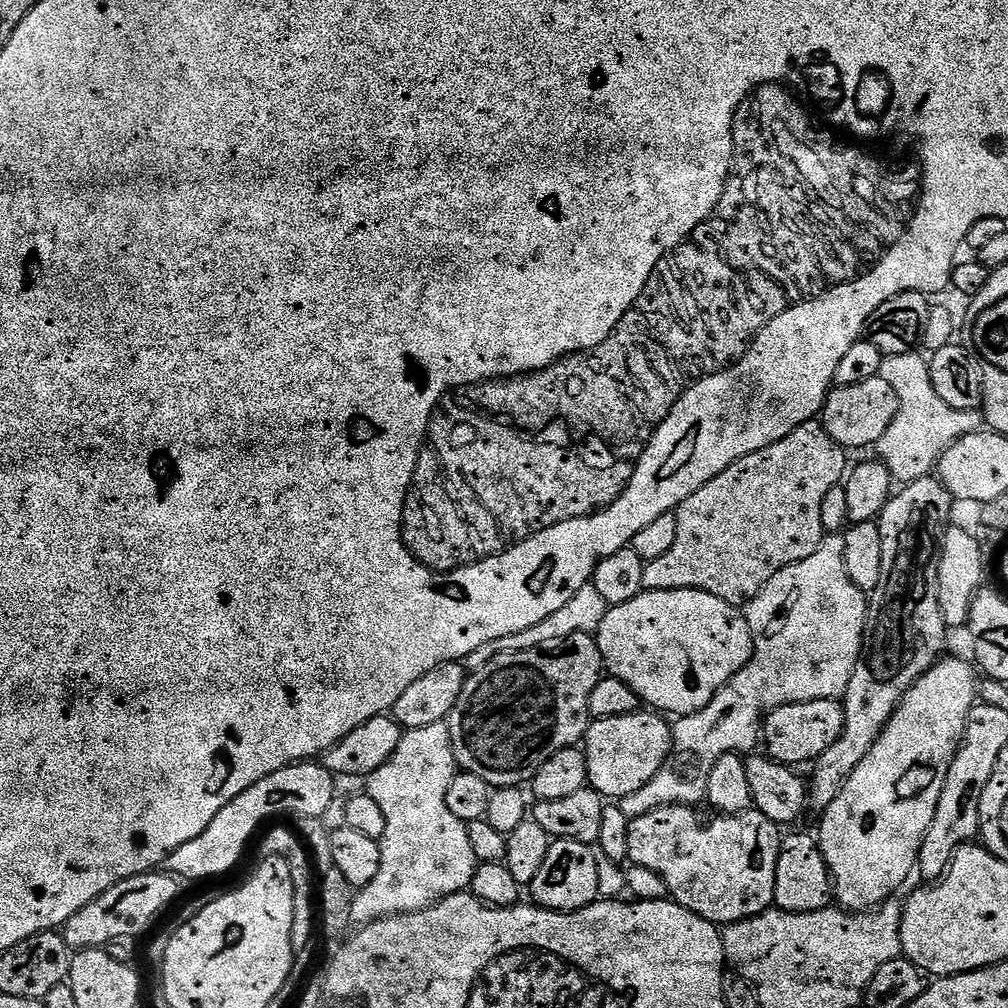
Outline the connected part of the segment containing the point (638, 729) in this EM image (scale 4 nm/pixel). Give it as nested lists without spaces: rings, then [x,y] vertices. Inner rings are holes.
[[[641,710],[605,720],[593,719],[582,741],[588,784],[609,801],[619,802],[642,790],[642,786],[662,770],[671,749],[672,724],[655,711]]]

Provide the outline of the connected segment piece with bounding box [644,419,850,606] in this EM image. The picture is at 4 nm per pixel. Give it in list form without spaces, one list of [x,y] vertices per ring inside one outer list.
[[[814,419],[786,434],[786,438],[735,460],[729,468],[722,470],[722,474],[690,494],[690,498],[686,498],[686,502],[676,509],[678,538],[674,538],[674,546],[670,546],[662,558],[645,563],[645,589],[665,592],[693,588],[737,606],[747,605],[762,591],[766,582],[774,578],[774,574],[794,562],[802,562],[802,558],[810,558],[810,554],[814,554],[814,550],[824,543],[822,498],[826,498],[830,490],[841,487],[850,468],[848,456],[849,453],[834,442],[834,438],[830,438],[823,423]]]

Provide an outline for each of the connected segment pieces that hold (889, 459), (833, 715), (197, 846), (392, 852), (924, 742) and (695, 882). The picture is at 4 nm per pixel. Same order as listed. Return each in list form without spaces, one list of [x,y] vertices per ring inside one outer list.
[[[907,352],[897,356],[885,356],[880,367],[880,377],[898,394],[898,414],[894,414],[894,422],[890,422],[890,430],[878,438],[874,446],[875,455],[880,463],[890,470],[893,481],[897,485],[912,484],[923,476],[933,475],[943,454],[958,438],[971,432],[981,431],[982,416],[979,411],[967,408],[958,410],[954,406],[946,406],[942,398],[938,398],[938,390],[934,390],[934,382],[930,378],[929,361],[916,352]]]
[[[815,700],[814,702],[798,702],[787,704],[781,708],[773,708],[767,713],[762,724],[762,744],[767,755],[780,764],[789,766],[811,765],[842,734],[842,726],[846,722],[844,705],[840,700]]]
[[[301,762],[289,764],[266,778],[262,778],[250,790],[238,794],[234,802],[226,805],[222,811],[186,846],[178,846],[166,861],[166,868],[171,875],[181,881],[208,880],[211,876],[224,876],[240,860],[248,839],[256,832],[256,827],[271,816],[294,816],[322,818],[328,807],[336,800],[337,777],[324,768],[320,762]]]
[[[443,723],[405,731],[398,742],[398,750],[394,750],[391,758],[375,774],[367,777],[366,795],[374,798],[378,806],[382,806],[382,814],[386,814],[386,834],[380,841],[378,874],[374,877],[374,882],[359,889],[354,898],[353,925],[373,924],[376,920],[405,912],[421,912],[438,900],[471,889],[478,862],[470,847],[468,825],[465,821],[454,818],[454,814],[450,814],[446,806],[446,790],[450,790],[450,782],[454,782],[457,771],[450,730],[447,723]]]
[[[941,658],[936,661],[935,666],[926,675],[918,678],[918,682],[905,694],[902,702],[896,707],[896,713],[888,719],[888,725],[884,727],[880,736],[874,742],[870,754],[866,754],[866,758],[862,758],[862,762],[858,762],[858,766],[854,766],[854,774],[850,774],[846,786],[842,786],[842,794],[838,794],[838,798],[834,798],[834,802],[830,802],[830,806],[819,817],[818,843],[824,855],[824,861],[828,864],[828,872],[832,876],[835,903],[841,909],[849,912],[862,912],[873,909],[883,904],[885,900],[893,899],[897,895],[896,891],[907,882],[908,875],[917,871],[920,847],[930,822],[934,822],[934,810],[938,810],[938,798],[942,794],[942,786],[946,782],[950,762],[954,762],[956,751],[960,748],[960,741],[964,738],[970,710],[978,703],[978,672],[971,663],[969,664],[964,660]]]
[[[669,804],[666,808],[656,808],[653,812],[635,817],[630,823],[631,863],[635,867],[657,872],[666,882],[668,896],[675,903],[714,925],[737,924],[740,920],[769,911],[774,904],[772,895],[782,839],[781,825],[766,818],[764,812],[755,810],[739,812],[737,816],[720,814],[709,824],[700,824],[699,818],[692,812],[695,811],[683,804]]]

